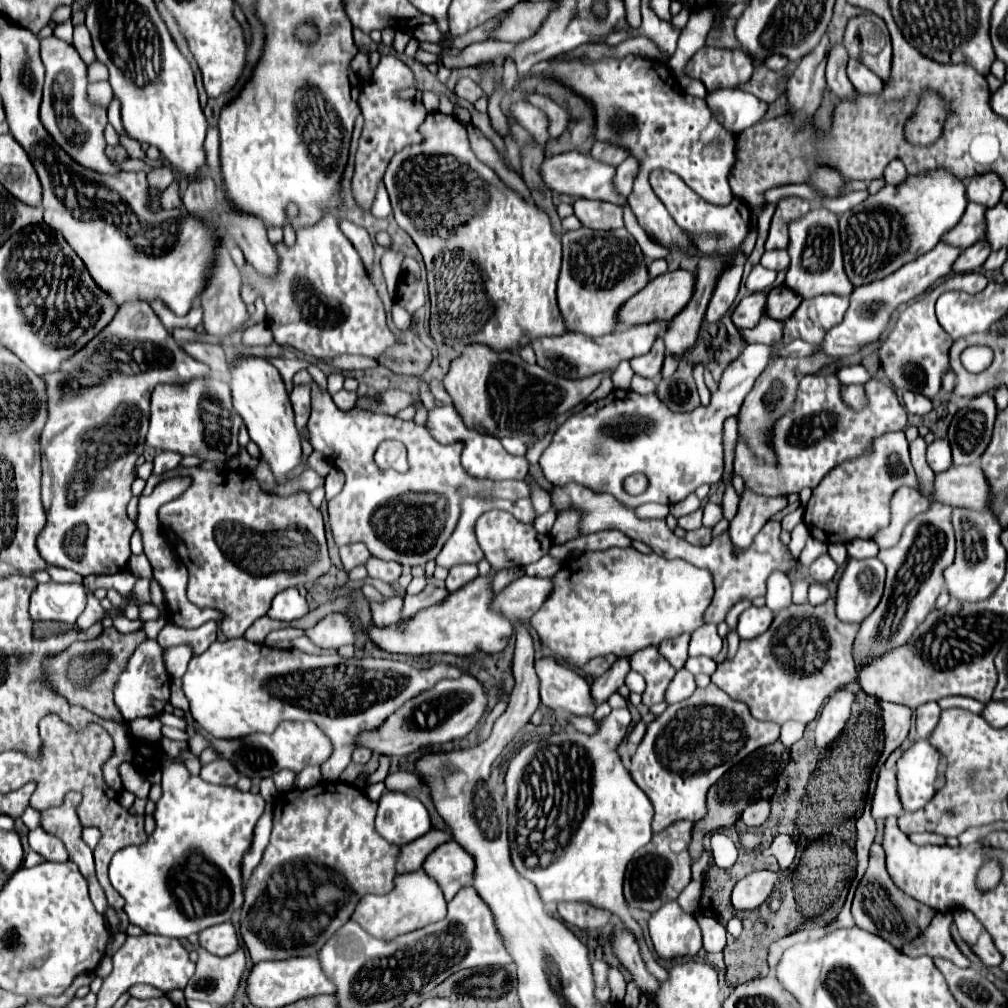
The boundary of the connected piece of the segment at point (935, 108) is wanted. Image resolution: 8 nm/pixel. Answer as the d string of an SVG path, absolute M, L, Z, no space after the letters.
M924 93L914 117L906 125L906 137L912 143L930 145L940 137L940 127L946 117L946 101L936 93Z

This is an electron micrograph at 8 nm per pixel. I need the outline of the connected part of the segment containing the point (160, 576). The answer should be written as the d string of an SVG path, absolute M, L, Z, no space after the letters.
M172 477L172 479L164 479L160 481L160 485L154 487L152 495L142 495L140 497L140 503L138 503L138 517L136 517L136 527L142 535L142 545L144 545L144 555L148 557L152 569L154 569L154 579L162 585L164 589L164 595L166 595L166 603L168 603L168 617L170 617L170 623L178 625L178 627L200 627L202 623L206 621L218 621L218 619L224 619L224 613L216 611L216 609L210 609L210 607L196 607L194 603L188 601L186 597L186 583L188 583L188 571L184 567L184 563L180 561L180 557L176 557L176 551L170 547L168 539L164 537L162 533L162 527L160 527L160 521L158 521L158 507L162 507L164 503L176 499L176 495L182 495L184 489L188 489L192 483L190 477Z

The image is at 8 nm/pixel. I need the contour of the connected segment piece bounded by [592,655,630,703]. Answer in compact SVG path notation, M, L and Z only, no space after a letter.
M618 657L616 663L604 673L600 675L594 683L592 683L592 697L596 703L606 701L612 693L616 693L616 689L624 683L624 677L630 671L630 657Z

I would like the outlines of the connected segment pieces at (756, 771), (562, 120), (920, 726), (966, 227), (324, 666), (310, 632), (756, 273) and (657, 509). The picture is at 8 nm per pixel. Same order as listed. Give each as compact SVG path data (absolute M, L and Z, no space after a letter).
M780 741L766 745L754 753L750 753L744 761L736 763L732 769L728 769L728 773L724 773L710 789L708 789L708 813L704 819L694 823L692 829L692 843L690 843L690 855L694 861L700 859L702 853L702 839L706 833L716 831L720 827L728 827L734 825L740 819L740 813L744 811L744 807L748 803L754 801L762 801L762 799L770 799L776 791L776 783L778 783L778 775L784 771L784 767L790 763L790 749L786 749Z
M528 95L526 99L528 99L534 107L538 107L540 111L544 111L544 115L548 117L548 133L550 133L550 137L560 137L562 131L566 129L568 113L564 113L564 109L560 109L560 105L556 105L550 97Z
M924 703L916 709L916 733L920 739L928 739L928 735L932 733L932 729L936 727L938 719L940 719L940 707L938 703Z
M968 203L964 217L958 221L956 227L952 227L948 233L944 233L944 237L940 237L940 241L958 247L958 249L968 249L972 243L980 241L986 229L984 223L984 213L986 209L982 205L974 205Z
M246 639L216 641L206 653L194 657L188 663L188 671L182 677L184 693L190 701L194 721L214 739L242 739L252 733L274 733L282 721L314 721L326 737L332 741L332 755L322 765L322 777L326 781L338 781L340 773L348 767L350 755L356 749L356 737L362 731L378 729L394 711L398 711L412 697L432 689L442 679L458 679L464 671L438 663L430 669L414 669L404 661L392 659L358 659L340 655L308 655L298 649L272 649L268 645L250 643Z
M330 613L322 617L314 627L306 629L304 635L322 649L338 649L342 645L352 645L352 627L348 617L340 613Z
M756 265L756 267L750 271L748 279L746 279L746 289L748 289L750 293L766 291L766 289L774 283L774 279L776 279L776 271L770 271L770 269L762 267L762 265Z
M646 503L646 505L638 507L636 513L638 513L638 517L644 517L644 519L648 519L648 517L660 517L660 519L664 519L668 515L668 507L658 505L658 503Z

